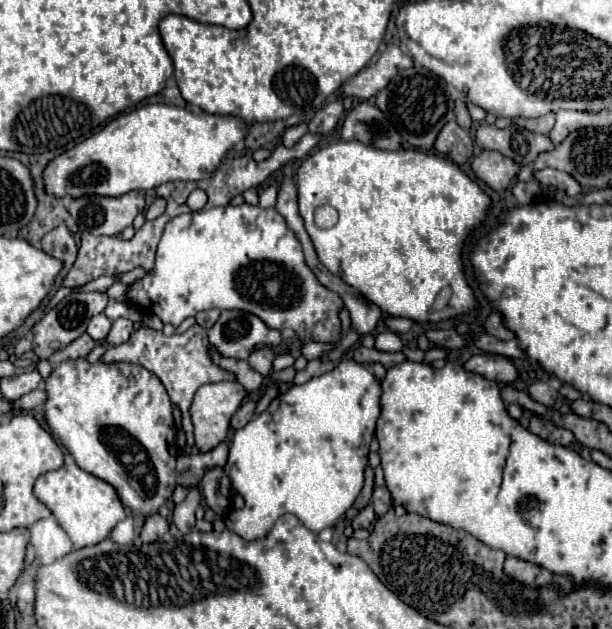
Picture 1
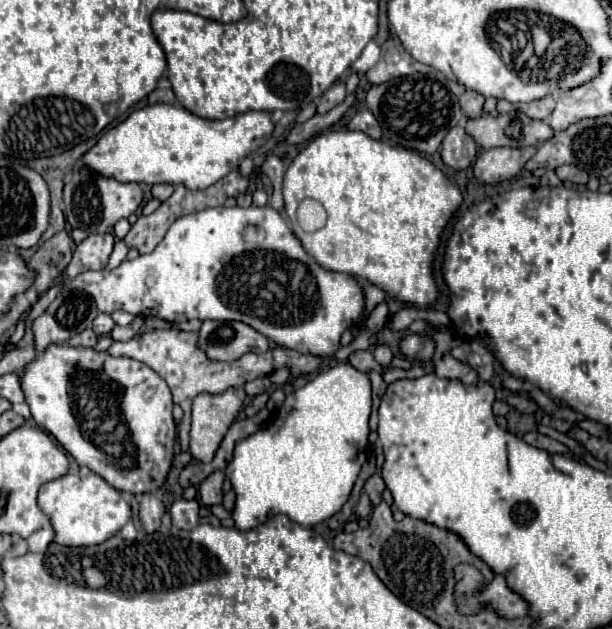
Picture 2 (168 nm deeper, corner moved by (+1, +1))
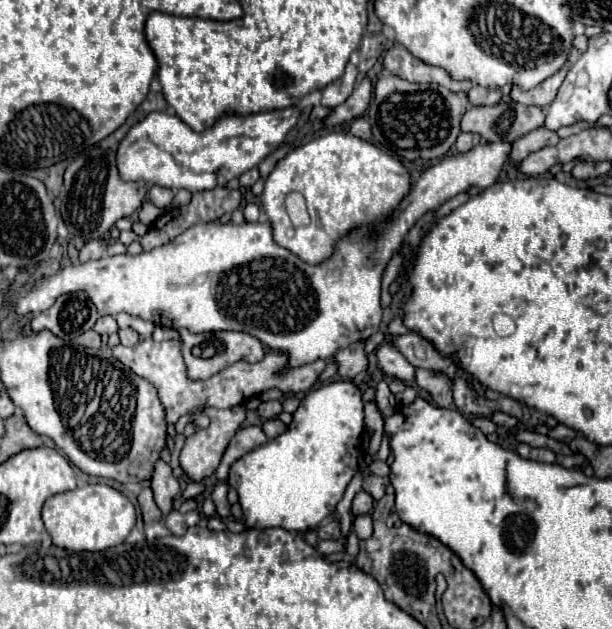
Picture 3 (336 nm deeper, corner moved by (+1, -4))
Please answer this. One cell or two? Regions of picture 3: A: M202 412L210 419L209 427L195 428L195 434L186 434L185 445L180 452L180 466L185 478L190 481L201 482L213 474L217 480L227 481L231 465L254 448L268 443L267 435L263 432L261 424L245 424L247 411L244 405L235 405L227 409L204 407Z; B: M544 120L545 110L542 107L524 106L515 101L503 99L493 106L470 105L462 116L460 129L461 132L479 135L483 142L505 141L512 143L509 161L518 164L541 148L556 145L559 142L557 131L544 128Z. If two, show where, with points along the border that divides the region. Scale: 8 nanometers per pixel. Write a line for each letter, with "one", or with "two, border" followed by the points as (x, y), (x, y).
A: two, border (245, 425), (234, 434), (226, 445), (214, 473)
B: two, border (543, 127), (536, 127), (520, 135), (512, 143)

